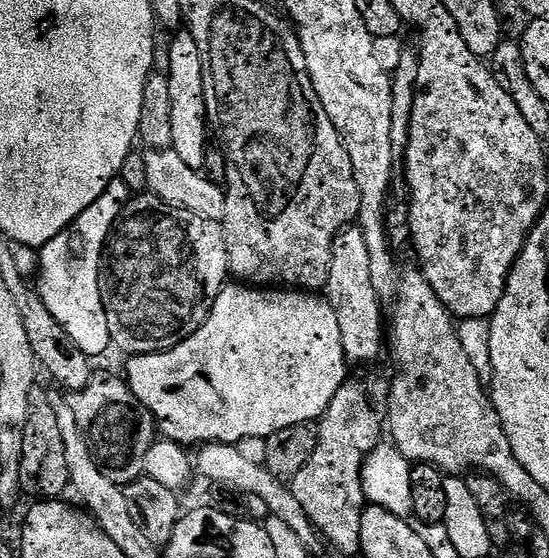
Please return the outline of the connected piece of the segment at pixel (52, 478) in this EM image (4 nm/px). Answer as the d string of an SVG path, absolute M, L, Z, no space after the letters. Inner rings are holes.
M36 385L33 393L29 393L29 421L25 421L25 441L21 445L19 485L22 494L32 495L30 498L35 501L58 500L62 496L59 494L71 487L61 425L57 425L57 413L51 404L51 395L43 385Z

